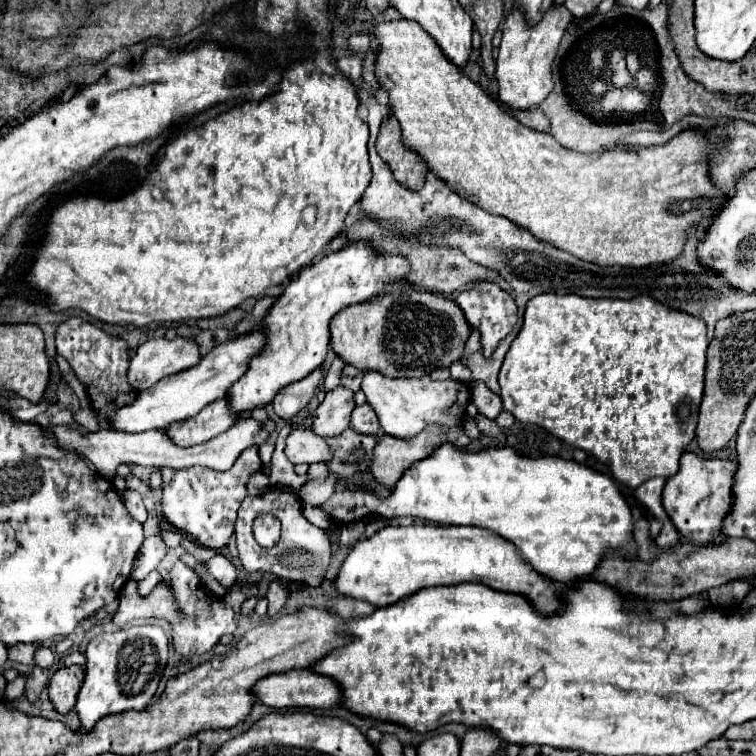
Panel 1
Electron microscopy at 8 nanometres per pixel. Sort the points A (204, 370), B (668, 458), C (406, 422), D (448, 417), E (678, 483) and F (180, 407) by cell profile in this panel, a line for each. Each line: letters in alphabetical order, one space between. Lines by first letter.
A F
B
C D
E

